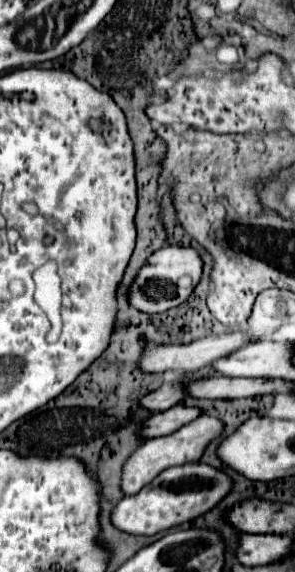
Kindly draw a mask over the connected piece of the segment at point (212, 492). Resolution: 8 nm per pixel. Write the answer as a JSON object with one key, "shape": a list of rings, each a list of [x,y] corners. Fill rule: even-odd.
{"shape":[[[189,463],[163,471],[137,495],[125,497],[113,511],[113,525],[125,533],[133,535],[155,535],[171,527],[189,523],[199,515],[211,511],[219,501],[223,501],[233,489],[233,479],[207,463]]]}

